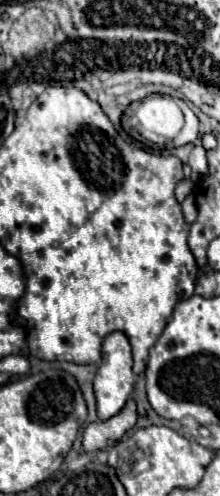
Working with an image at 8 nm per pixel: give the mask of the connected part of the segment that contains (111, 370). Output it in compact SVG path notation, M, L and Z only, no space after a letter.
M112 332L104 338L102 362L96 372L94 392L98 400L98 420L116 416L134 392L130 344L122 332Z

